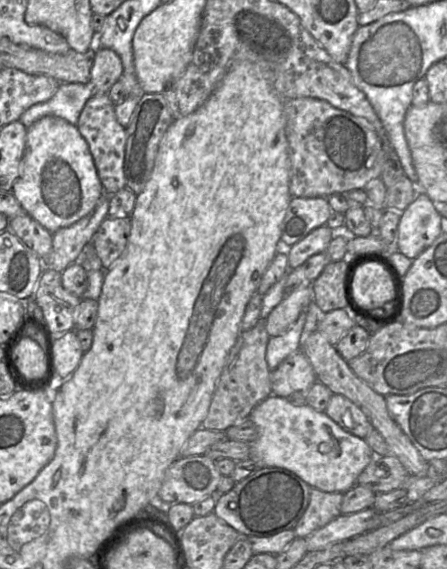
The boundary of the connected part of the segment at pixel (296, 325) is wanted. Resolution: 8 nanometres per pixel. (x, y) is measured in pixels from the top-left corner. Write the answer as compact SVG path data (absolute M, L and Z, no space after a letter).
M303 311L286 332L280 336L270 337L266 349L266 361L270 371L278 367L289 355L301 350L305 321L306 314Z

